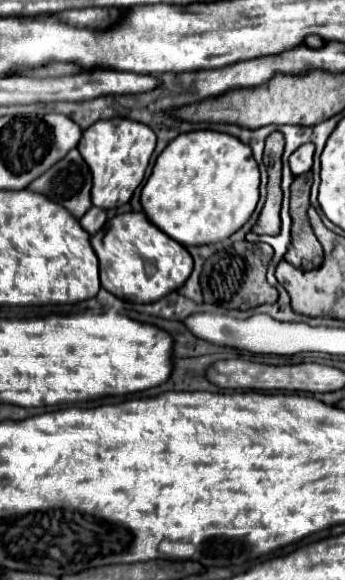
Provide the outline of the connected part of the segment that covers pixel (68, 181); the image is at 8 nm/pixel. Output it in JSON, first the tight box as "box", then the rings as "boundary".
{"box":[26,149,92,219],"boundary":[[[72,149],[64,159],[54,163],[54,167],[46,171],[46,175],[34,179],[34,183],[30,183],[30,187],[26,189],[46,195],[54,203],[66,207],[76,219],[80,219],[92,207],[90,187],[90,169],[80,157],[78,149]]]}

